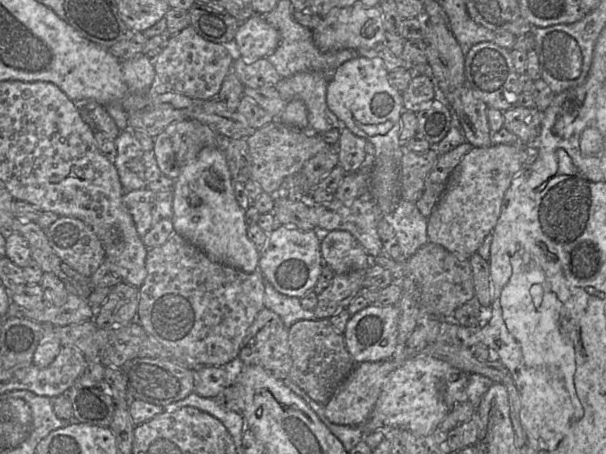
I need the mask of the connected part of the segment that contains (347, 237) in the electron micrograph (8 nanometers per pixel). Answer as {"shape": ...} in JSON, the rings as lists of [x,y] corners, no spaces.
{"shape":[[[318,230],[322,234],[321,255],[323,264],[334,274],[366,270],[374,264],[356,238],[346,230]]]}

